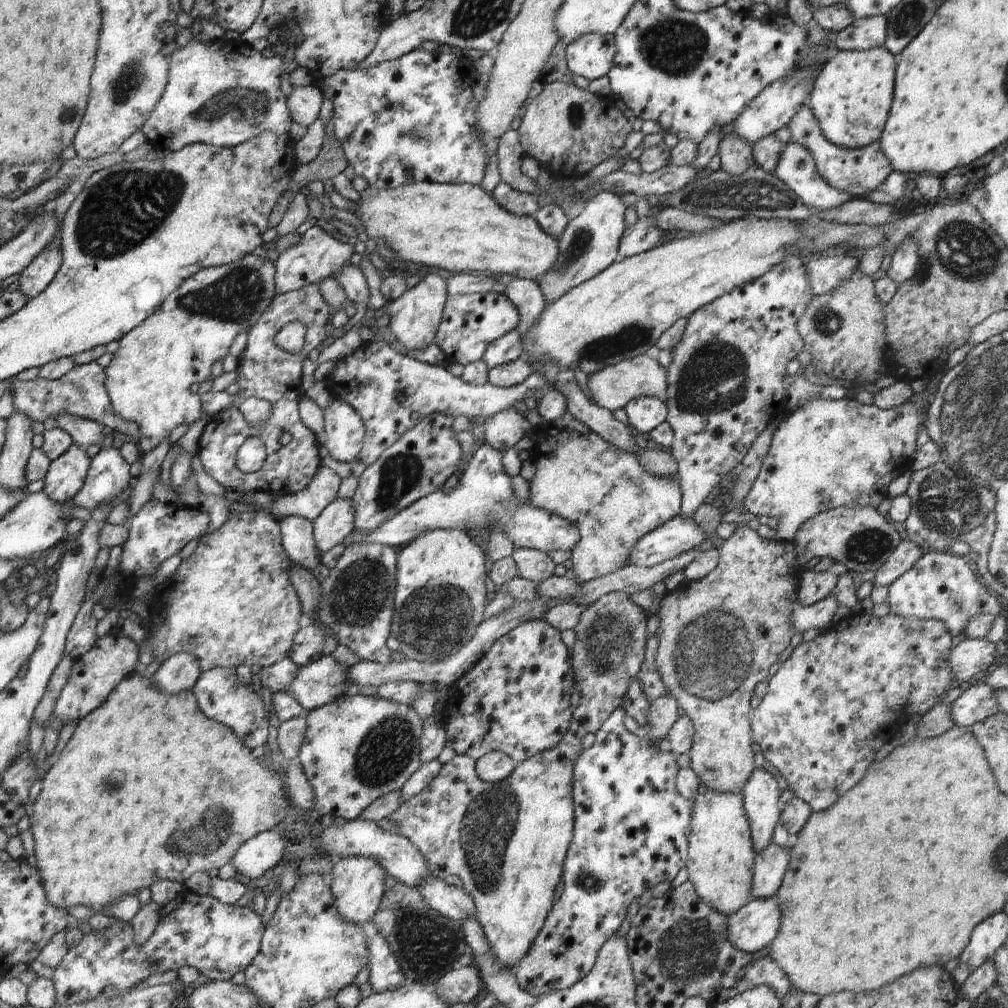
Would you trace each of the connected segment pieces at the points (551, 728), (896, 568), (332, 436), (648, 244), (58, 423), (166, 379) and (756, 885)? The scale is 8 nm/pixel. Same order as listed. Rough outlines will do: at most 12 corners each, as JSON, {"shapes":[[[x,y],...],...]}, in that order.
{"shapes":[[[544,618],[497,638],[442,710],[447,744],[521,763],[558,744],[576,688]],[[901,539],[876,571],[873,586],[890,586],[924,555]],[[335,399],[323,411],[325,447],[354,463],[365,437],[362,417]],[[651,215],[629,226],[619,242],[617,258],[646,252],[660,245]],[[60,415],[47,428],[65,430],[80,446],[103,444],[104,427],[96,421]],[[248,255],[187,278],[119,340],[112,410],[151,451],[275,294]],[[770,843],[755,853],[751,893],[774,897],[789,849]]]}

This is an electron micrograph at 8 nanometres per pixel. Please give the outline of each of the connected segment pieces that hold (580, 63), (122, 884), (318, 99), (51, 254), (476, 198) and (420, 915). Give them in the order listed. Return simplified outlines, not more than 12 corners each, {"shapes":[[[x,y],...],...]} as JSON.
{"shapes":[[[614,34],[567,43],[570,72],[591,81],[610,72]],[[134,672],[43,778],[48,900],[214,874],[286,821],[195,692]],[[294,87],[286,104],[291,120],[309,127],[321,112],[323,94]],[[46,247],[19,273],[30,299],[52,282],[63,261]],[[367,187],[363,238],[454,273],[545,275],[559,253],[482,187]],[[398,882],[371,921],[409,982],[471,953],[461,924]]]}

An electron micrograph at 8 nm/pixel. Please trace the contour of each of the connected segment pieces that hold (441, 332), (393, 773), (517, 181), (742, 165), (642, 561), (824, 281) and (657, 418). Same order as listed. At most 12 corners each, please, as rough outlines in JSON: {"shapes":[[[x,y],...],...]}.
{"shapes":[[[504,293],[448,296],[433,342],[445,363],[479,361],[517,328]],[[410,705],[306,712],[298,758],[323,821],[360,818],[420,768]],[[520,133],[500,137],[496,155],[502,181],[521,193],[541,193],[521,173]],[[734,131],[721,138],[721,168],[732,176],[755,164],[753,147]],[[681,514],[636,542],[626,565],[653,567],[709,540]],[[857,253],[820,257],[804,270],[814,295],[831,291],[856,267]],[[653,396],[624,407],[629,424],[647,435],[666,421],[668,407]]]}

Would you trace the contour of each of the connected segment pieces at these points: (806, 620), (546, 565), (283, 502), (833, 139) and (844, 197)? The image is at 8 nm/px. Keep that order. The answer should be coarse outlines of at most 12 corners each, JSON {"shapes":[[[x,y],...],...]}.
{"shapes":[[[827,596],[807,607],[797,602],[795,629],[832,626],[840,615],[839,602]],[[514,548],[519,576],[541,583],[554,562],[538,549]],[[320,465],[303,491],[277,496],[276,519],[316,520],[337,498],[341,478]],[[835,52],[806,104],[832,144],[879,140],[897,58]],[[782,144],[773,175],[819,211],[851,199],[817,171],[808,149]]]}

